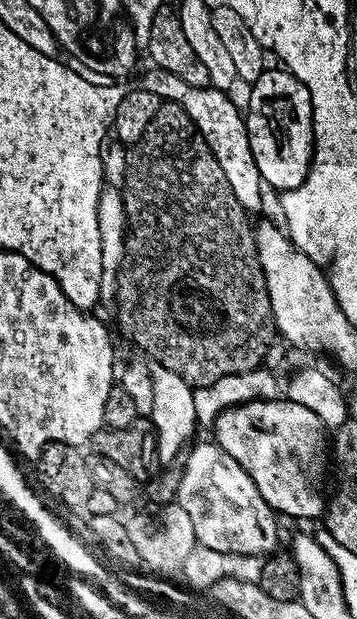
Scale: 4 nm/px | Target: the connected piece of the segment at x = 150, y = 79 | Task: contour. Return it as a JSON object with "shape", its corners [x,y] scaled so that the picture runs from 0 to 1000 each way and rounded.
{"shape":[[[415,108],[384,131],[387,142],[417,147],[445,157],[448,165],[501,170],[541,192],[552,212],[585,231],[585,244],[597,244],[597,257],[630,276],[630,289],[641,289],[641,302],[653,302],[653,315],[675,334],[695,341],[725,338],[737,331],[737,312],[742,300],[737,286],[720,276],[720,257],[709,257],[709,237],[697,237],[697,212],[686,183],[644,163],[639,152],[622,144],[597,144],[588,137],[574,141],[541,141],[518,134],[518,128],[485,121],[485,115],[462,115]]]}

